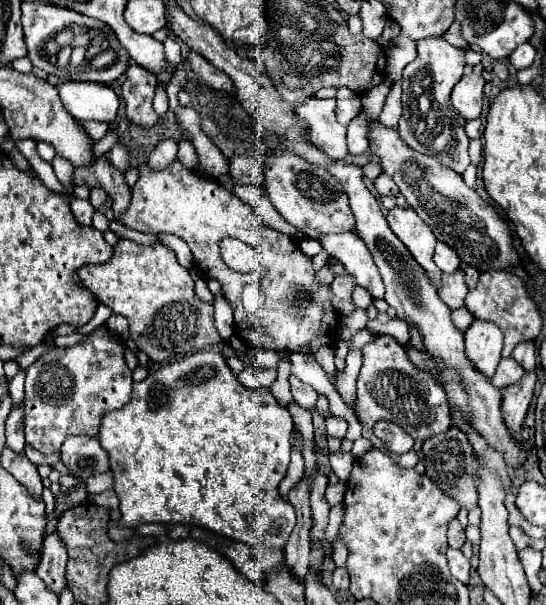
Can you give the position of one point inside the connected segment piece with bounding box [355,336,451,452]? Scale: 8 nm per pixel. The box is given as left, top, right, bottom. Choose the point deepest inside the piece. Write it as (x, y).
(389, 387)

